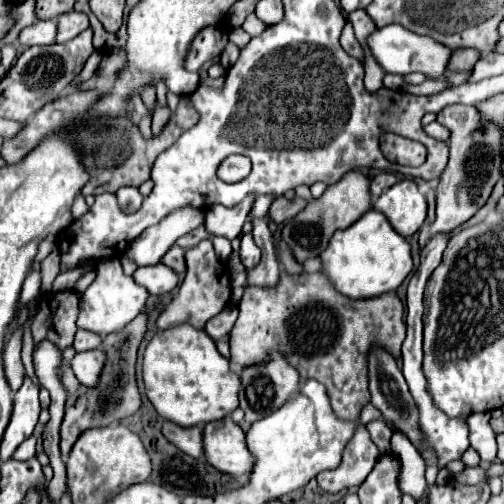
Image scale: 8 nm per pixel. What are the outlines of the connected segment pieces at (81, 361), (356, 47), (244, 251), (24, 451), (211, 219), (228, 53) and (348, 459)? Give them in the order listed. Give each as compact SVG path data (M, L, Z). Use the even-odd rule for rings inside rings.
M94 348L94 350L88 350L88 352L80 352L80 354L76 354L70 360L70 368L72 368L74 376L84 386L96 384L102 366L104 366L104 352L100 348Z
M346 22L344 30L342 30L340 44L342 44L342 48L344 48L350 56L354 56L354 58L358 58L358 60L362 60L362 58L364 58L364 50L362 50L362 46L360 46L360 44L358 44L358 40L356 40L354 30L352 30L352 24L350 24L350 22Z
M250 234L242 236L242 248L240 248L240 262L244 264L246 270L256 266L260 262L260 248L254 244Z
M30 436L28 440L24 440L22 444L20 444L20 448L16 448L16 452L14 452L14 460L28 460L28 458L32 458L36 454L36 438L34 436Z
M248 194L240 204L228 208L222 204L212 206L206 212L206 230L214 236L226 236L228 240L234 240L236 236L240 236L242 226L254 206L256 194Z
M228 42L222 54L220 55L220 64L225 69L229 69L237 61L240 51L241 49L239 47L231 42Z
M358 424L356 434L350 438L348 446L342 452L340 468L320 472L316 476L316 482L324 492L332 492L332 494L352 486L360 486L366 480L368 472L372 472L378 456L380 452L376 444L370 440L366 426Z

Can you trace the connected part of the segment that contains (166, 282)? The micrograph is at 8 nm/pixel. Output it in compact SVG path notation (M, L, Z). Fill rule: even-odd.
M158 262L154 266L136 268L132 278L136 280L136 284L144 286L150 294L166 294L166 292L174 290L178 284L176 272L168 266L164 266L162 262Z

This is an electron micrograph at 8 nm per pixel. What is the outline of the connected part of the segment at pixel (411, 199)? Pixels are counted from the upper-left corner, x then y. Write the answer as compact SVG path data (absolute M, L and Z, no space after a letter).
M410 178L400 180L392 188L388 188L376 200L374 208L382 212L392 228L404 238L416 234L426 220L426 198Z

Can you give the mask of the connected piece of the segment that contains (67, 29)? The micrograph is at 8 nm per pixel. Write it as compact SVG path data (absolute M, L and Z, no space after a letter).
M76 10L60 14L58 16L58 36L56 36L56 42L64 44L64 42L72 40L76 34L80 34L86 28L88 28L88 16L80 14Z

